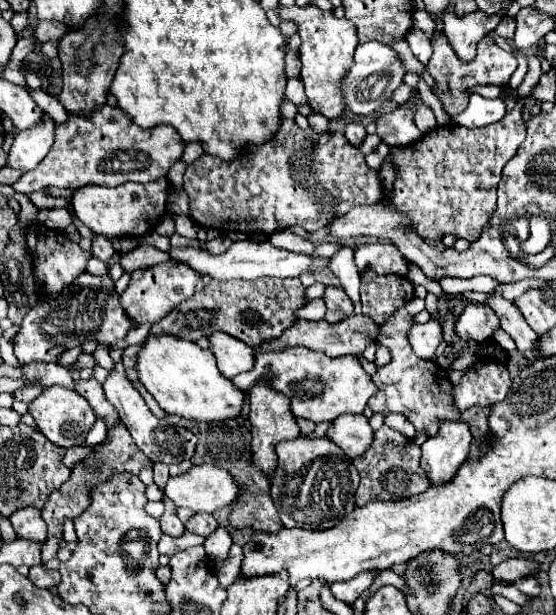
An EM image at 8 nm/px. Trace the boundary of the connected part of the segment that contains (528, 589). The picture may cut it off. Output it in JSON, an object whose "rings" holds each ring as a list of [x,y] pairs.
{"rings":[[[522,577],[522,579],[518,579],[516,583],[514,583],[524,595],[532,595],[532,597],[536,597],[536,595],[540,595],[540,591],[538,591],[538,579],[536,577]]]}

